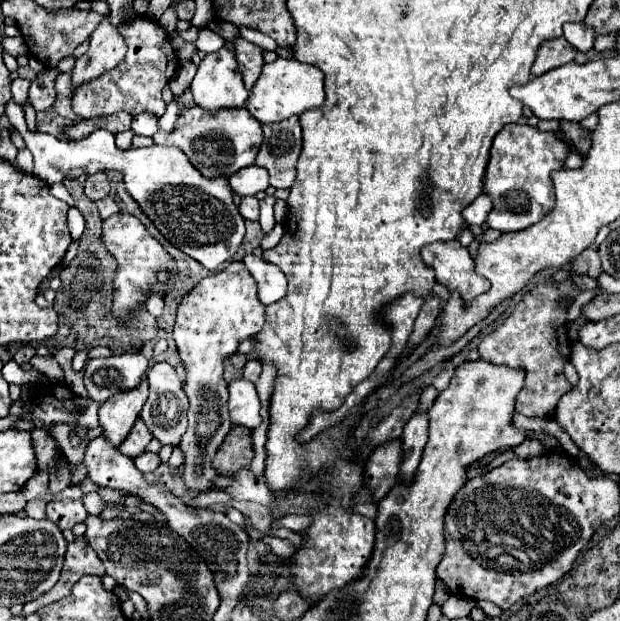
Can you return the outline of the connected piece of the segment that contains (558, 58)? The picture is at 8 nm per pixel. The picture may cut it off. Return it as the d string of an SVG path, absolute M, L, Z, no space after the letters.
M557 37L557 39L549 39L545 41L539 51L537 51L537 59L533 63L533 69L531 69L531 75L537 77L537 75L543 75L547 73L549 69L555 69L563 63L569 63L573 61L577 55L577 49L571 47L571 43L567 43L567 39L563 37Z

